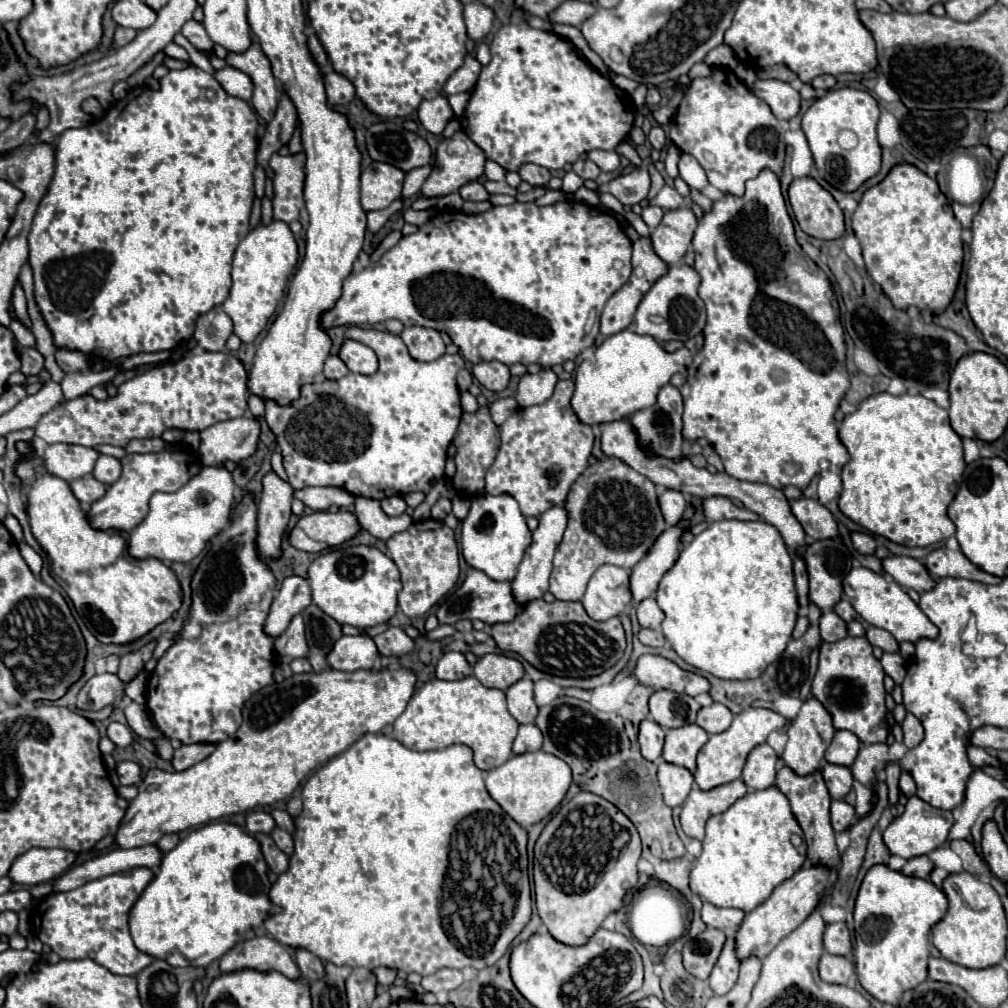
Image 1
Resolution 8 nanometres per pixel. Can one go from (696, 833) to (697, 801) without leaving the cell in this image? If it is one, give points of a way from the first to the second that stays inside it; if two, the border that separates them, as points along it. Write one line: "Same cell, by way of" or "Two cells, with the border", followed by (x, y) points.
Same cell, by way of (700, 817)

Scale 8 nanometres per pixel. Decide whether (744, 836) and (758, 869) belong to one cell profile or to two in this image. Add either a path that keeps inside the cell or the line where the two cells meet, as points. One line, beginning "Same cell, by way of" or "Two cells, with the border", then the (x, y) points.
Same cell, by way of (750, 848)

